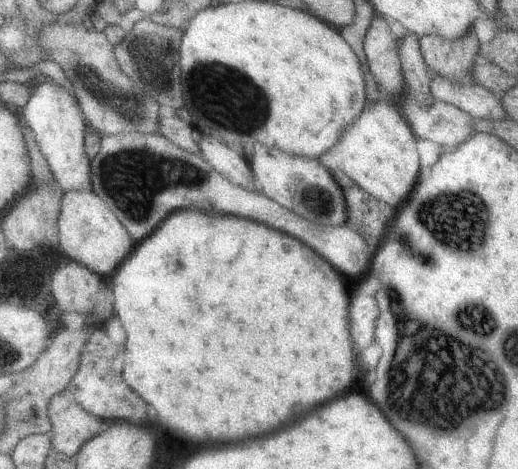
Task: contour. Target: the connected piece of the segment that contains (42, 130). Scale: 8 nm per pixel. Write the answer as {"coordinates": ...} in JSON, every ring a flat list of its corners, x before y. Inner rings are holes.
{"coordinates":[[55,81,39,83,33,89,33,97,21,111,21,119,35,133,35,139,49,161,53,177,57,179,57,183,61,185,65,193,71,189,95,189,93,187,93,161,87,155,89,119,85,119,85,111,81,109,77,95,69,93,69,89,63,89]]}

